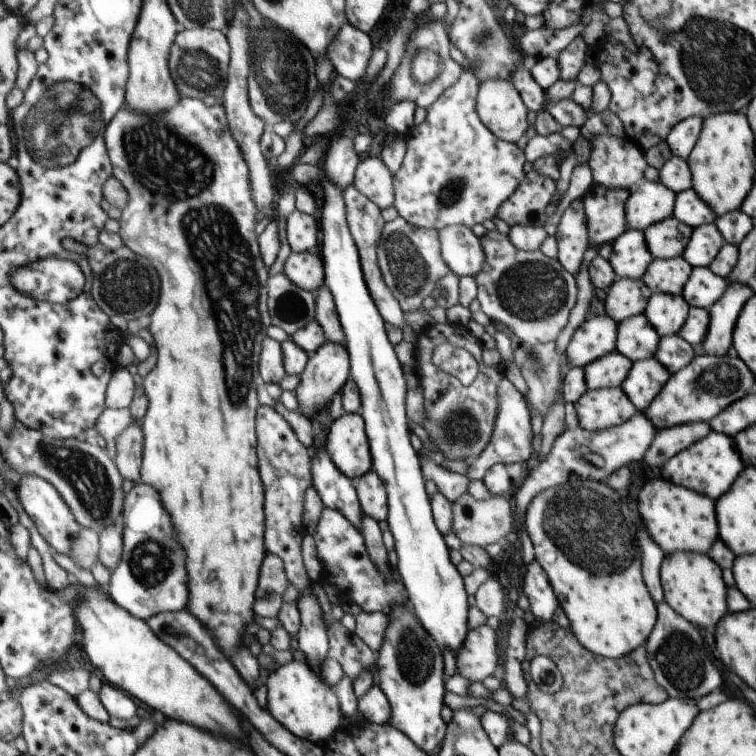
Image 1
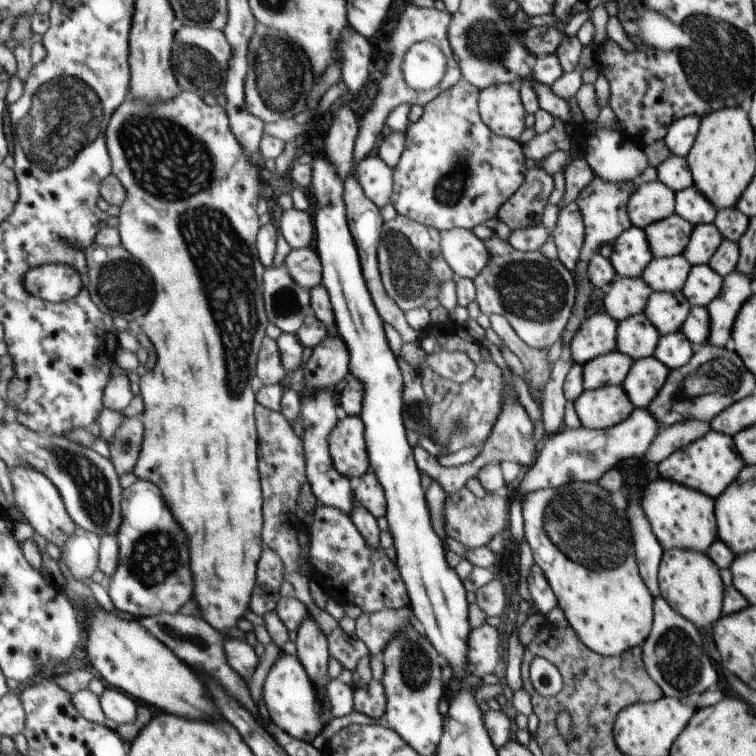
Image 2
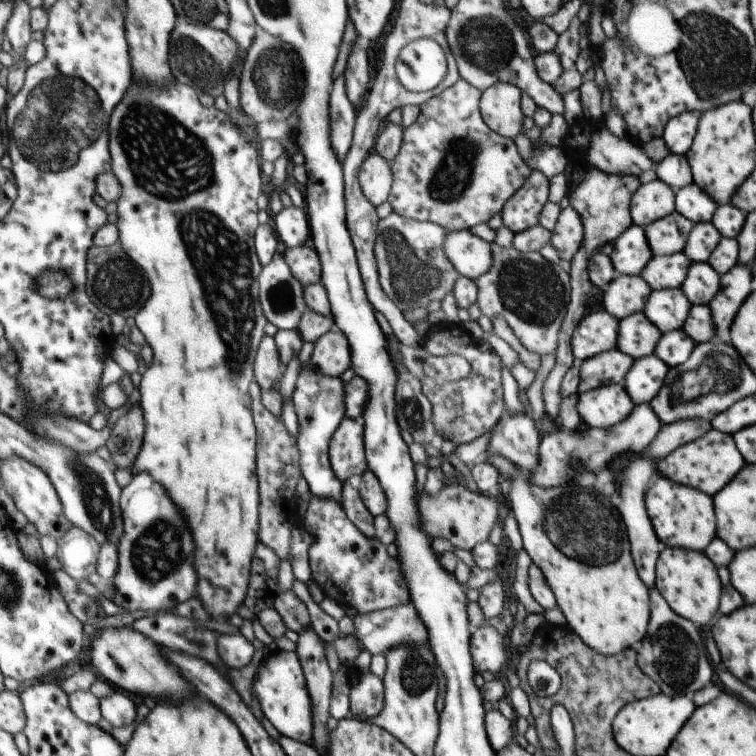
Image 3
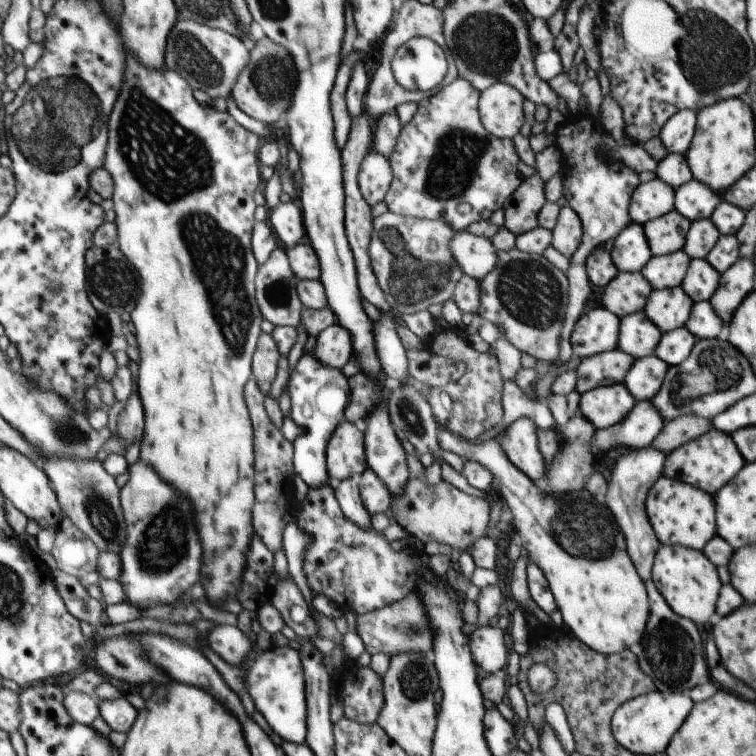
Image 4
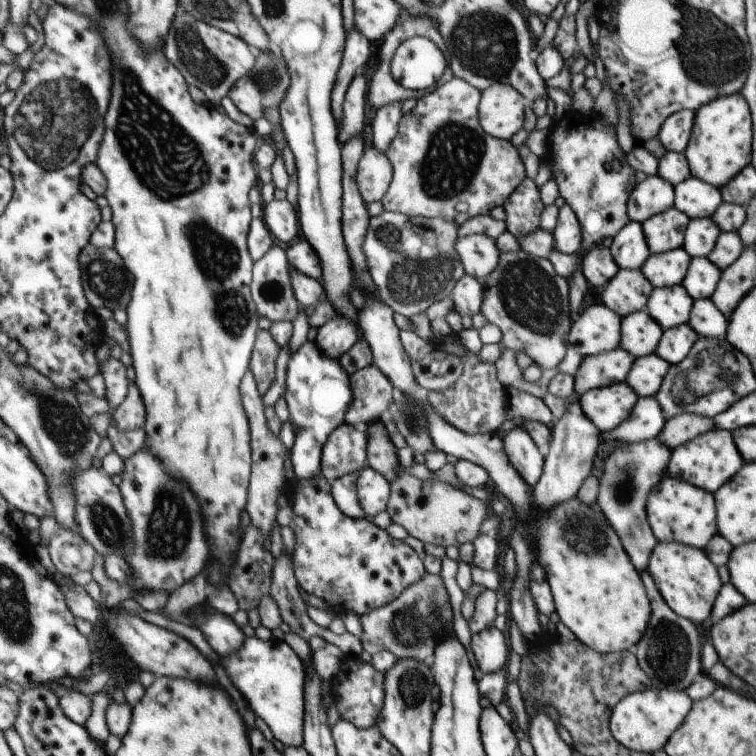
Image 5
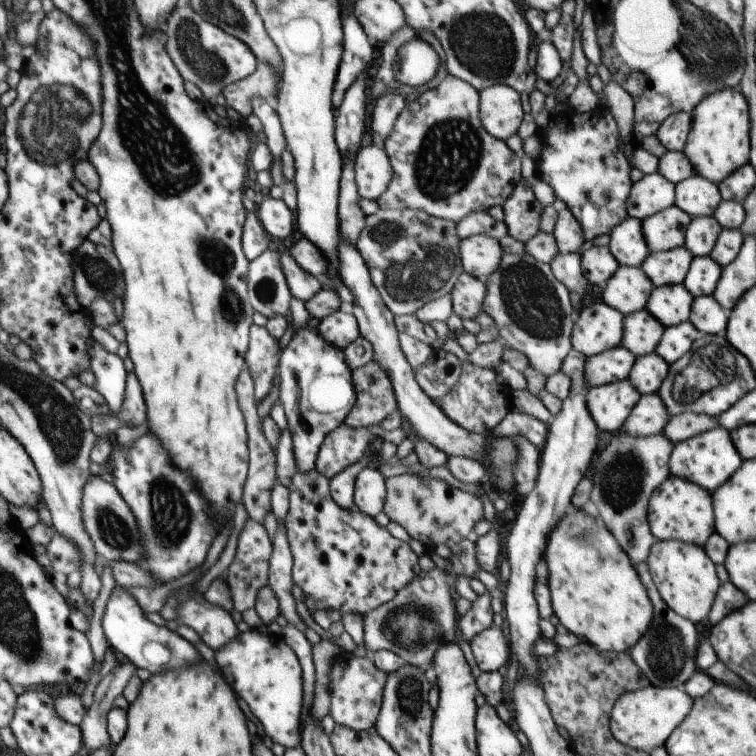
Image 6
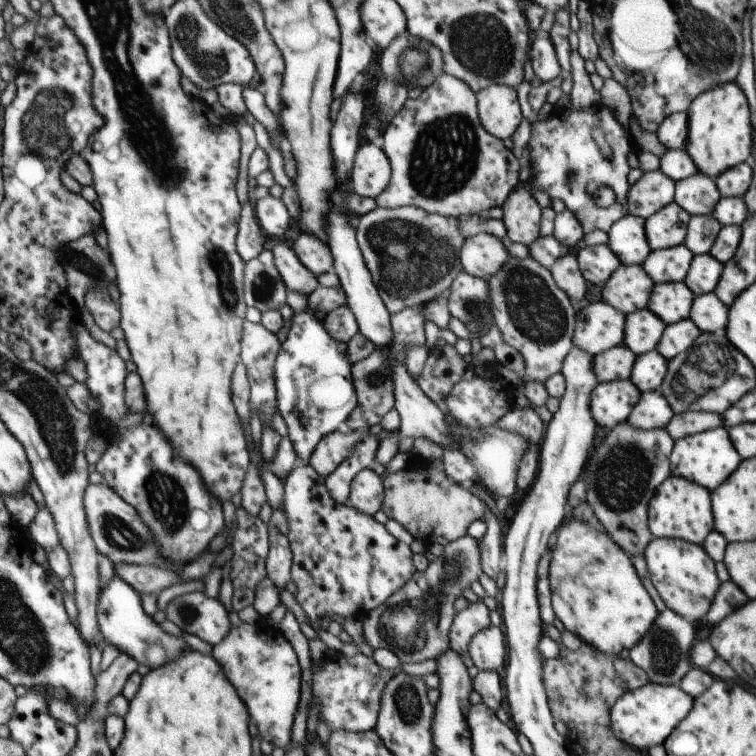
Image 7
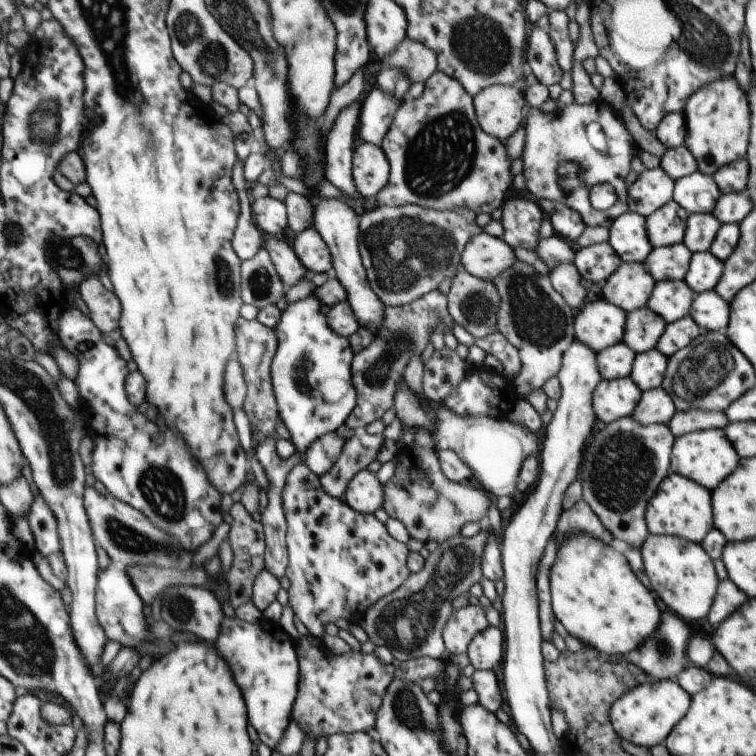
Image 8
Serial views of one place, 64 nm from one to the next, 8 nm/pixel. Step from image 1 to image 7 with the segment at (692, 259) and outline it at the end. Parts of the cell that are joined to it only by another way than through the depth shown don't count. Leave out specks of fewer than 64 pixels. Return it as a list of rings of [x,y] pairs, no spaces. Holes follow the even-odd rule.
[[[690,215],[691,224],[686,225],[686,248],[694,255],[703,255],[710,252],[720,225],[712,215]]]

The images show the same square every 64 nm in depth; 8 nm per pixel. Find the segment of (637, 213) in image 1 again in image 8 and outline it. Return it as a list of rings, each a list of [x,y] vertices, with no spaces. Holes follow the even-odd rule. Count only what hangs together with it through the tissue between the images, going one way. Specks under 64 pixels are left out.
[[[660,167],[645,169],[626,190],[628,211],[644,218],[673,199],[675,180]]]

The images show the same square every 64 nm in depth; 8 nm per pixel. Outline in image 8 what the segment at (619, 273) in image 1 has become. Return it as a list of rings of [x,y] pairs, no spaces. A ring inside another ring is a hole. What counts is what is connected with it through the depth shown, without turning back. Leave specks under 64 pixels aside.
[[[626,211],[617,216],[608,229],[607,242],[622,263],[642,264],[653,250],[647,239],[644,217],[638,213]]]

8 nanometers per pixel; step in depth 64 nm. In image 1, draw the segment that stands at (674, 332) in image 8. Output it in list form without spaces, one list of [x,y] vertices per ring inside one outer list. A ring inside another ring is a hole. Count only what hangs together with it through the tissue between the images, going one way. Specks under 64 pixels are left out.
[[[678,334],[660,336],[654,357],[670,375],[675,375],[685,368],[696,355],[696,348],[687,344]]]

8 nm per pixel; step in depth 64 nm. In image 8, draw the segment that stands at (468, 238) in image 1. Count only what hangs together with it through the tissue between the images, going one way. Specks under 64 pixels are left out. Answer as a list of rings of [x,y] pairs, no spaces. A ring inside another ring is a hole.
[[[481,231],[467,240],[460,266],[473,277],[492,281],[515,262],[513,249],[505,241]]]

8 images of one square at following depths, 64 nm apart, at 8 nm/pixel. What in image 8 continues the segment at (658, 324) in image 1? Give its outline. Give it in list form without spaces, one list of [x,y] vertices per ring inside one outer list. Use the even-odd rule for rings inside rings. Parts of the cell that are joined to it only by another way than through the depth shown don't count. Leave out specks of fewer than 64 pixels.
[[[683,280],[655,281],[645,306],[657,313],[663,321],[674,323],[688,316],[694,296],[693,290]]]

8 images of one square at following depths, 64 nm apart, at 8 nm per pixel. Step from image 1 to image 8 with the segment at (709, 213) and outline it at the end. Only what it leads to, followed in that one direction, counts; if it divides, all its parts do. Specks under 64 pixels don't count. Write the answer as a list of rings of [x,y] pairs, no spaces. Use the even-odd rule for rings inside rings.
[[[694,171],[683,176],[674,184],[673,200],[682,206],[688,214],[713,213],[715,204],[721,198],[713,176]]]

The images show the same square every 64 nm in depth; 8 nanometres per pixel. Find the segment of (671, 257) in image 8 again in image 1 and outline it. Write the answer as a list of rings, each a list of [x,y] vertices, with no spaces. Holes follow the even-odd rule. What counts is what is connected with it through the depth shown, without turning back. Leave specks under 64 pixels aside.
[[[681,257],[668,259],[653,259],[642,276],[643,284],[651,288],[651,292],[671,293],[673,296],[681,294],[683,285],[691,274],[690,264]]]

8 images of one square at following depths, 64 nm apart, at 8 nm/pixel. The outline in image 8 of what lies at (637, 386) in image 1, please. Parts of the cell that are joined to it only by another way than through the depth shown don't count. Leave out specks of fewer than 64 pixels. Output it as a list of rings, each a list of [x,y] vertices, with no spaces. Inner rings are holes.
[[[658,349],[637,353],[634,357],[630,380],[642,391],[650,391],[660,387],[668,358]]]

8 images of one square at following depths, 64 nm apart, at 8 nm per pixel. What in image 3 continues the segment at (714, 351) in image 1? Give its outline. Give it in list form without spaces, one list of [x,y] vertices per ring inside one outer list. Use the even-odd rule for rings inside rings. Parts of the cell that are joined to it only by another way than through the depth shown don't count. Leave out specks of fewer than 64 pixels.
[[[737,263],[721,276],[721,290],[709,302],[715,325],[715,338],[727,340],[727,332],[739,307],[749,298],[751,272]]]

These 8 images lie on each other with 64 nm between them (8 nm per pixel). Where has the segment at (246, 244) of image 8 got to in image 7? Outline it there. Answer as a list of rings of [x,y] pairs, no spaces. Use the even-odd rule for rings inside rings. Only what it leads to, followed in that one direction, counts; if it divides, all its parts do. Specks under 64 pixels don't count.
[[[253,201],[241,204],[241,216],[239,216],[236,228],[235,251],[242,258],[243,262],[247,262],[262,252],[263,243],[267,239],[267,236],[263,234],[257,225]]]

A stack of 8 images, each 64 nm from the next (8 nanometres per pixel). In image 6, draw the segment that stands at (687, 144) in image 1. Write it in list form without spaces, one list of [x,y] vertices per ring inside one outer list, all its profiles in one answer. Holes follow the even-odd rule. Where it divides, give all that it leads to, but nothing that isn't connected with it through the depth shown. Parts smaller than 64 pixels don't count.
[[[677,112],[669,115],[658,128],[656,137],[666,151],[682,151],[689,138],[692,122],[690,112]]]

